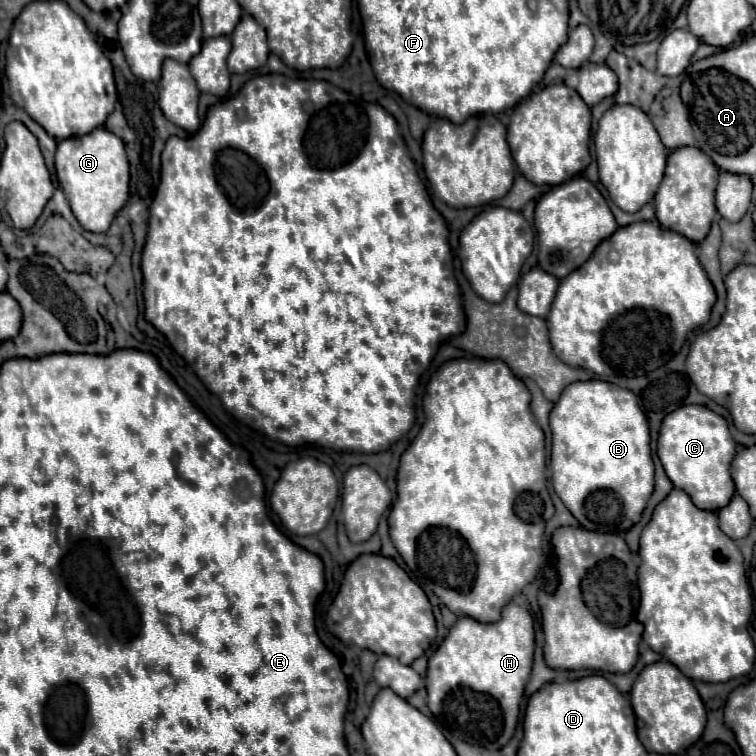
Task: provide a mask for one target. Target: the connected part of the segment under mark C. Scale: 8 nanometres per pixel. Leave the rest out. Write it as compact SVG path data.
M680 406L662 420L656 452L672 484L684 490L700 510L716 512L730 502L734 494L730 462L736 454L736 442L722 416L704 406Z

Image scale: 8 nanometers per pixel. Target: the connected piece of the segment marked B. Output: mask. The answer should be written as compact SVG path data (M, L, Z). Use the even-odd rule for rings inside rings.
M604 380L574 382L564 388L560 400L550 412L552 430L552 486L564 506L574 514L586 530L596 532L626 532L640 520L648 496L654 490L654 464L650 456L650 430L636 396L620 386Z

